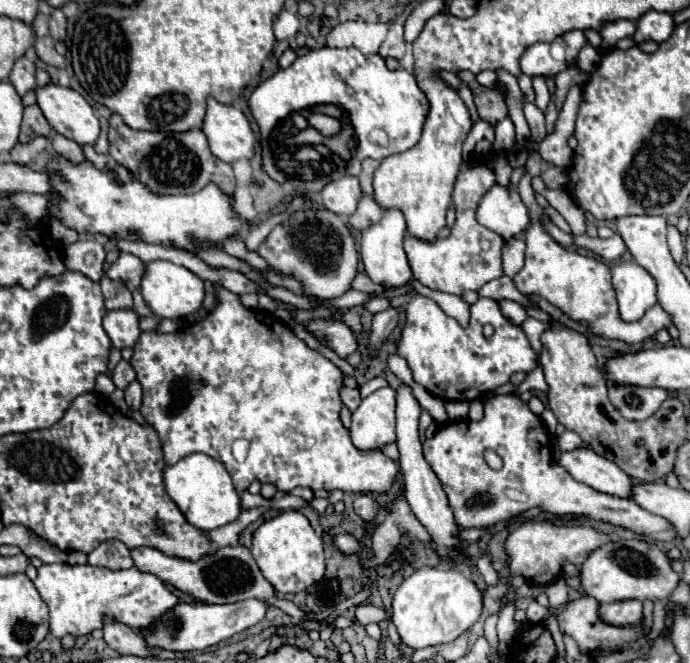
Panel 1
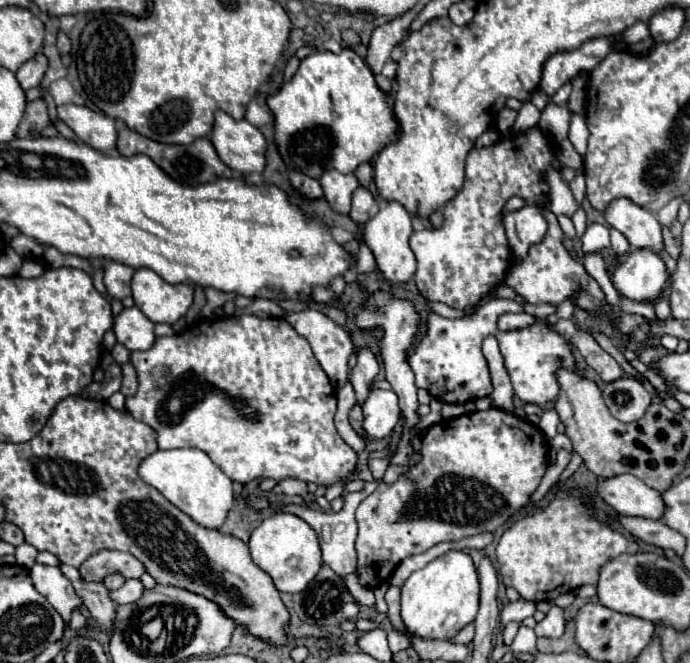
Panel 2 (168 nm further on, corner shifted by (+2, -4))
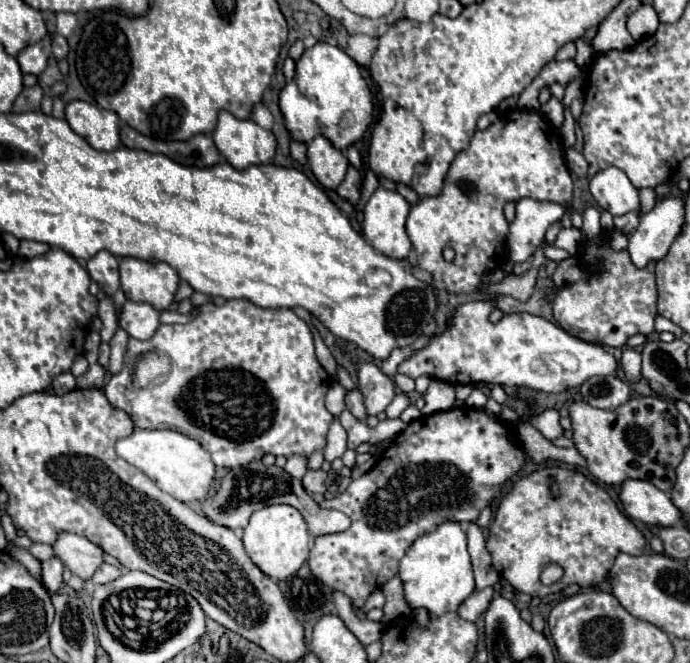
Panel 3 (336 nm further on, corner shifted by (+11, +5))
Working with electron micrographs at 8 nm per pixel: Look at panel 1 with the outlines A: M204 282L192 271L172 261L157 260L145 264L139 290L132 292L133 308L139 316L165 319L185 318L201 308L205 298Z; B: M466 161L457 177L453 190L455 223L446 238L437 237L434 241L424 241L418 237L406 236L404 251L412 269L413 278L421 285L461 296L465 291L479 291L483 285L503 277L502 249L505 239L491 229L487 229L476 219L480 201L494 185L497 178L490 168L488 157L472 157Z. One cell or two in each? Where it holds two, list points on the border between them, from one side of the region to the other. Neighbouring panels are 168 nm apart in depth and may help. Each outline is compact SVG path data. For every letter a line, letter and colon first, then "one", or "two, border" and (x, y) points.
A: two, border (140, 290), (140, 296), (153, 315)
B: one

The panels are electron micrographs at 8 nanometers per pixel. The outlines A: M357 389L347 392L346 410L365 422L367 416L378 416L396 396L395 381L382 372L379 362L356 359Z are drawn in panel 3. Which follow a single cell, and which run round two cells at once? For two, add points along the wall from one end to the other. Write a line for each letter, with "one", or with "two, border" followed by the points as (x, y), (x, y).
A: two, border (357, 389), (360, 391), (365, 411), (368, 414)

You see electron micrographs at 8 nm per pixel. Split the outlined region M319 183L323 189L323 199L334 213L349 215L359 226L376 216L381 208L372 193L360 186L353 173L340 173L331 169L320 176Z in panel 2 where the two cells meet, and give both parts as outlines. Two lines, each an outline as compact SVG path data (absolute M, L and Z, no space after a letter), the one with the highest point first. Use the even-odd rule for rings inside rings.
M331 169L320 176L319 183L323 189L323 199L334 213L349 215L354 190L360 183L353 173L340 173Z
M358 186L358 189L354 190L354 195L352 195L349 217L359 226L365 226L366 222L377 215L380 208L381 202L374 198L374 195L368 189Z

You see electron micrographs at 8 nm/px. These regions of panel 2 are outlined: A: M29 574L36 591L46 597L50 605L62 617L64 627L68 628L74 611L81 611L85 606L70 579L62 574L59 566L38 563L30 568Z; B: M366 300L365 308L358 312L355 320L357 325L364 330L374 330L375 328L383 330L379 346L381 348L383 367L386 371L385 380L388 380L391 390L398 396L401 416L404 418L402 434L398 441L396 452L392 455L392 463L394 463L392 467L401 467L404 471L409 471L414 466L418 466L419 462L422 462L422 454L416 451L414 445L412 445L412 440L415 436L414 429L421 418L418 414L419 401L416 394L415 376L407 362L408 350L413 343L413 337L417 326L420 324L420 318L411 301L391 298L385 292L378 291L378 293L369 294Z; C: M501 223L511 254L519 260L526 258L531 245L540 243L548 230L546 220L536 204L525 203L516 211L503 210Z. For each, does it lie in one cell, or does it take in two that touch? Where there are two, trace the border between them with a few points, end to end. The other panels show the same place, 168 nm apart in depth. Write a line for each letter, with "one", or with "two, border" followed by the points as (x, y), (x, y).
A: one
B: one
C: one

